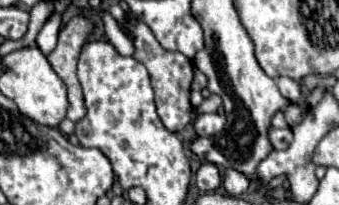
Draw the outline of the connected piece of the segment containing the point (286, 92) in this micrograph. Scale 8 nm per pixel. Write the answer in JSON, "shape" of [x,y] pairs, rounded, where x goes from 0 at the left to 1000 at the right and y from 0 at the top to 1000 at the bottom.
{"shape":[[[823,376],[823,385],[817,385],[817,424],[823,424],[829,463],[835,463],[841,483],[853,483],[853,493],[876,493],[876,483],[888,473],[882,415],[876,415],[864,385],[853,385],[853,376]]]}

